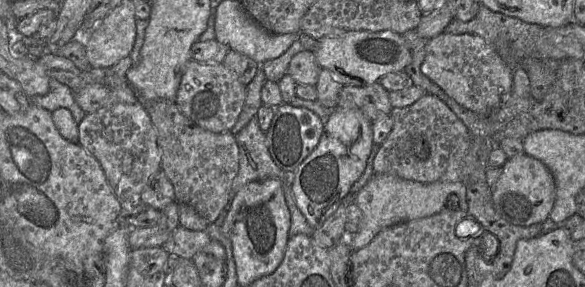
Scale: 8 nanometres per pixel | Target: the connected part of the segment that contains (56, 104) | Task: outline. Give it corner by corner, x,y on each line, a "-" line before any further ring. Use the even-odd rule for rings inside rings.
55,78
50,79
49,91
47,94
33,96
29,99
31,103
50,112
58,108
66,108
70,110
78,125
85,116
85,112
77,104
72,90

